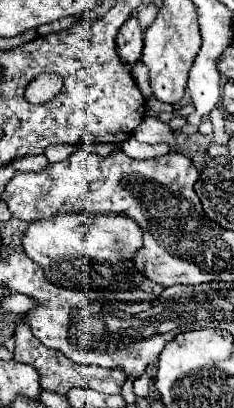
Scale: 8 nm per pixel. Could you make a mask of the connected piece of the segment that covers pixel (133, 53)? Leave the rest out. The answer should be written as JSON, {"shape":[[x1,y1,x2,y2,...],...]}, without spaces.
{"shape":[[130,18,124,22,116,36,116,52,124,66,132,68,142,58,142,46,144,46,144,28,140,26,138,18]]}

